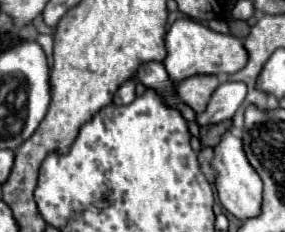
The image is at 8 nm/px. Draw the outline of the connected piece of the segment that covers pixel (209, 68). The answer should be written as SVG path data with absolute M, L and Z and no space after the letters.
M181 17L177 19L165 37L167 45L167 57L163 61L171 81L177 85L181 79L187 79L189 75L233 75L239 69L247 65L247 49L243 47L241 39L229 35L229 33L217 33L209 27L201 25L199 21Z

